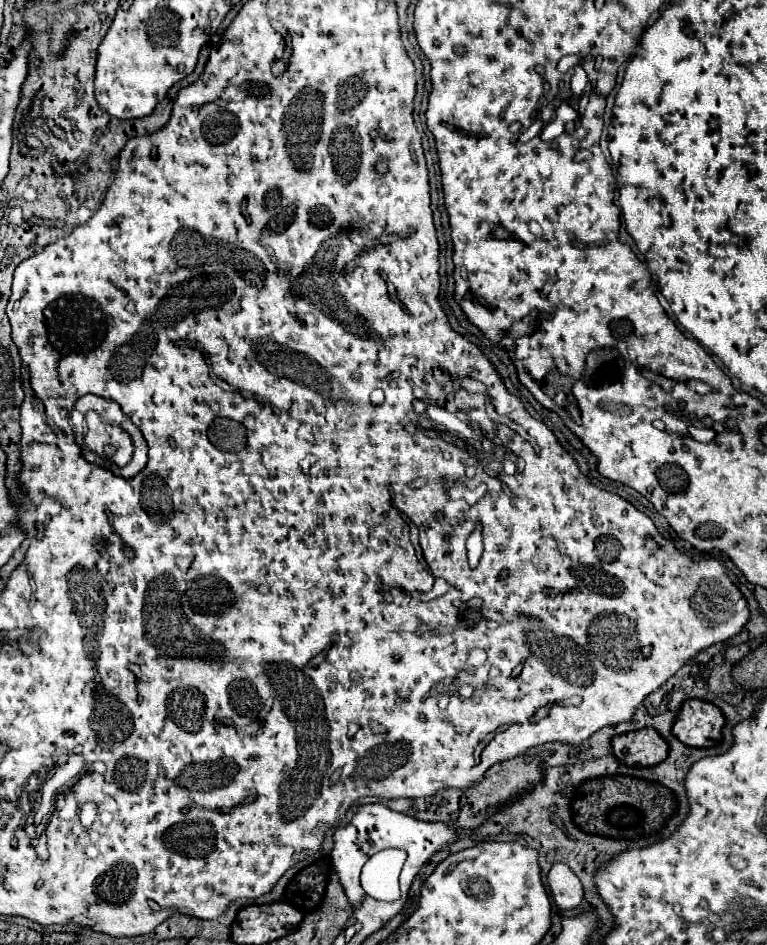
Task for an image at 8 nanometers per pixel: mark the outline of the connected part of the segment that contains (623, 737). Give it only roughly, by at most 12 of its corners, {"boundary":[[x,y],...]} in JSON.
{"boundary":[[654,728],[614,736],[626,766],[656,766],[668,744]]}

